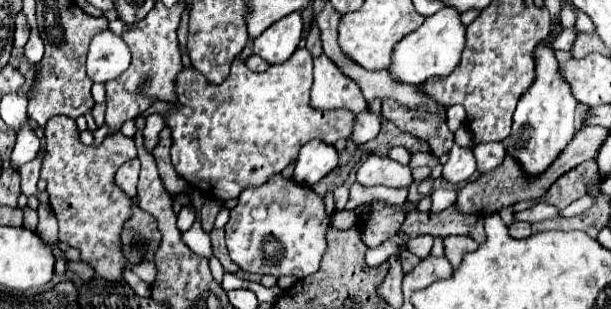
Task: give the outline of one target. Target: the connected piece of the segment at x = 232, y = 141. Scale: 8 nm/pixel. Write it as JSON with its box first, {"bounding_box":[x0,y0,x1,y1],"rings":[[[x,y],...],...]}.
{"bounding_box":[164,47,354,201],"rings":[[[300,47],[294,51],[294,55],[282,63],[282,65],[270,65],[264,73],[252,73],[244,61],[240,59],[234,59],[232,63],[232,69],[230,69],[230,75],[224,79],[224,83],[220,85],[214,85],[214,83],[206,83],[204,75],[196,69],[182,69],[182,75],[178,75],[178,83],[176,83],[176,93],[178,93],[178,101],[176,101],[176,111],[164,115],[164,123],[168,127],[172,127],[172,165],[174,169],[178,171],[178,175],[182,175],[192,187],[204,191],[204,193],[212,193],[216,195],[218,199],[226,201],[226,199],[236,199],[240,195],[240,191],[248,185],[258,185],[258,183],[264,183],[270,175],[274,173],[280,173],[290,161],[296,159],[300,147],[312,139],[320,139],[324,143],[336,143],[338,139],[348,139],[352,135],[352,129],[354,129],[354,113],[352,111],[346,111],[346,109],[334,109],[334,111],[318,111],[310,105],[310,87],[312,87],[312,55],[306,47]]]}

